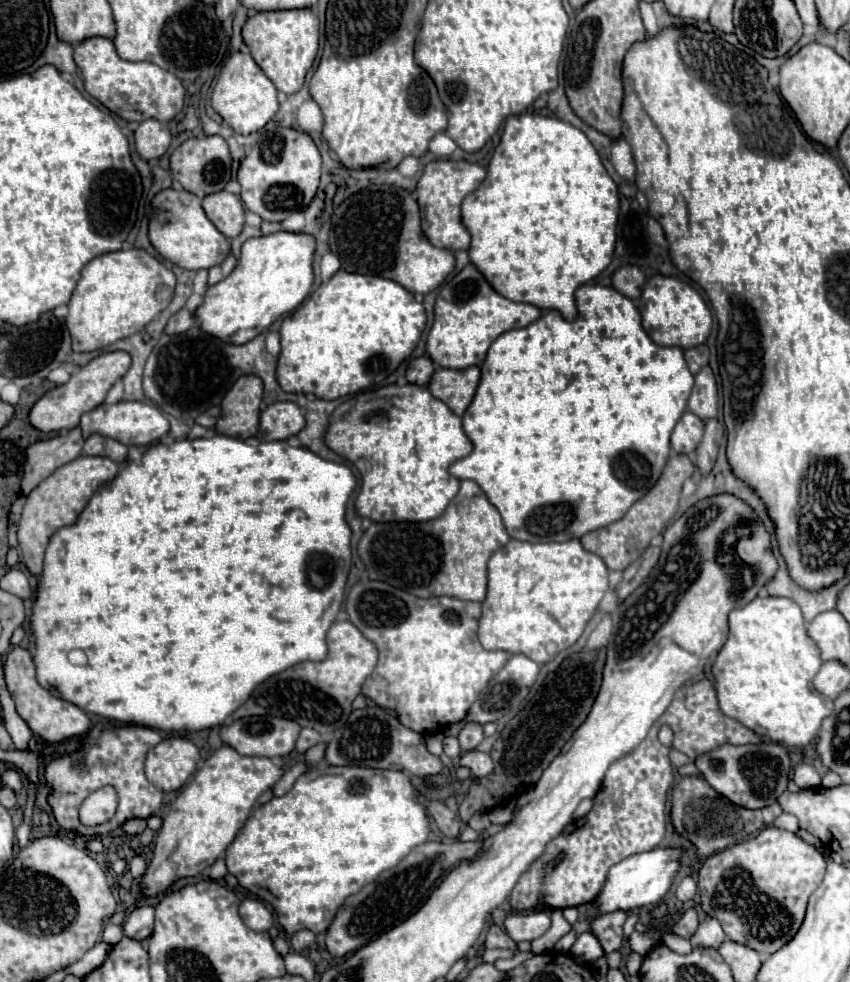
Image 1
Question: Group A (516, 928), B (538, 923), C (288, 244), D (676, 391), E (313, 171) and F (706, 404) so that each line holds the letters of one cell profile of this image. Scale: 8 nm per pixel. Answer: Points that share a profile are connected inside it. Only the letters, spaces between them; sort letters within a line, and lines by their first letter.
A B
C
D
E
F

